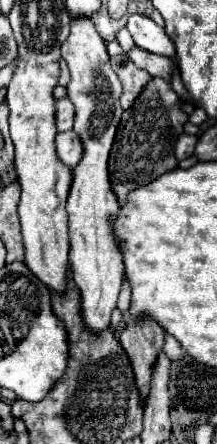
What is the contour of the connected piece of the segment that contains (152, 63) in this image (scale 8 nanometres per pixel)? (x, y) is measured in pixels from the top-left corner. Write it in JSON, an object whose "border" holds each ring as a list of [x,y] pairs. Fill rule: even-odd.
{"border":[[[131,47],[129,51],[125,51],[125,55],[127,55],[137,67],[149,71],[149,75],[157,75],[157,77],[169,79],[169,71],[171,71],[171,61],[169,61],[169,57],[145,53],[145,49],[139,49],[139,47]]]}

